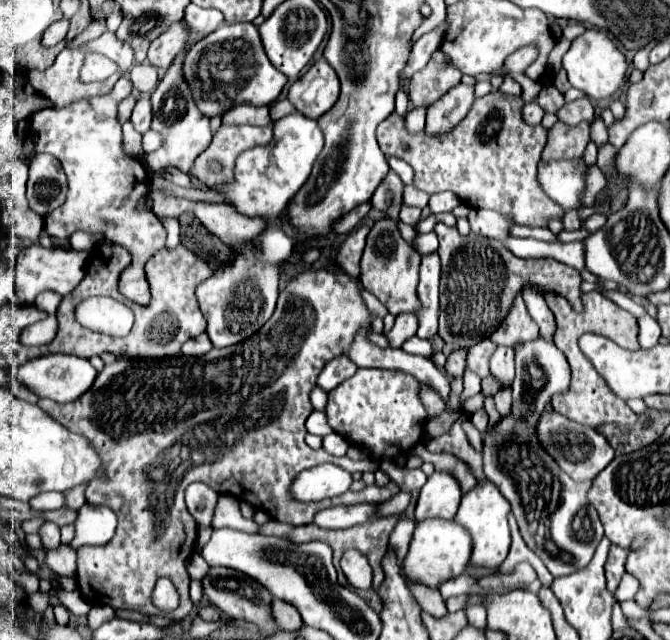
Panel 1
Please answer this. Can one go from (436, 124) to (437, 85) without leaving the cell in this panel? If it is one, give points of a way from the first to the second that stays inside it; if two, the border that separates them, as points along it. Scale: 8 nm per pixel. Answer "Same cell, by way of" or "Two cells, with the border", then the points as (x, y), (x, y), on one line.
Two cells, with the border (427, 107), (438, 101), (449, 89), (462, 83)

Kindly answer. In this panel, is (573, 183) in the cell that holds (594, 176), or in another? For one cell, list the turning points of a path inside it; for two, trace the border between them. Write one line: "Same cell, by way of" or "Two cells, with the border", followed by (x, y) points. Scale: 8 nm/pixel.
Two cells, with the border (583, 206), (581, 202), (581, 195), (586, 185), (586, 166)

